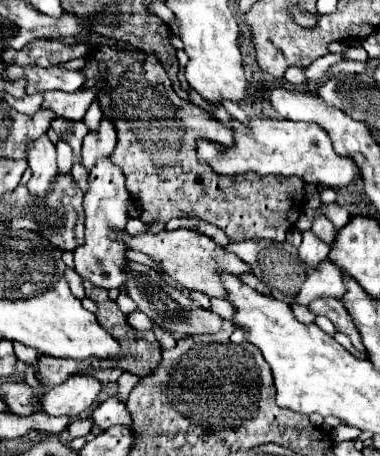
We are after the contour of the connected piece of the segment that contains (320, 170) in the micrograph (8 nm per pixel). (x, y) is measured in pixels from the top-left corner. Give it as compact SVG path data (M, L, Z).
M252 116L244 126L236 118L232 120L234 144L224 146L212 140L198 140L196 154L198 160L208 164L218 176L236 176L244 172L258 174L278 174L278 176L298 176L304 182L324 184L328 188L342 188L358 178L358 166L344 156L338 156L332 148L330 138L316 124L276 120L268 116Z

